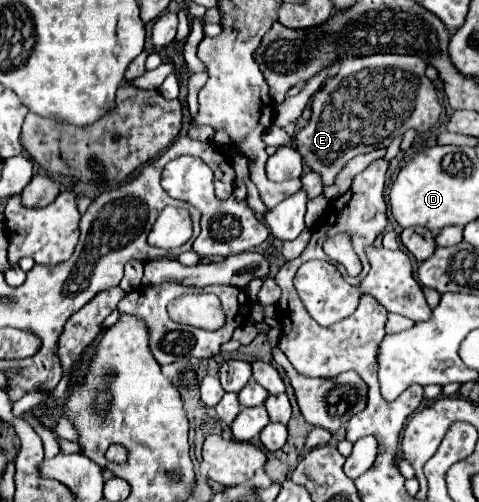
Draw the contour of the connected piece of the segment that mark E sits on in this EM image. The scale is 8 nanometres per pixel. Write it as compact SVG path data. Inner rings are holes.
M370 54L362 58L350 58L340 64L340 72L330 78L312 98L312 118L298 132L294 144L306 166L312 172L322 176L322 186L334 184L338 172L346 166L346 162L358 154L366 154L378 148L388 148L390 142L414 128L418 134L428 132L434 124L440 122L442 106L438 102L438 92L430 78L424 74L426 62L418 56L404 54Z

